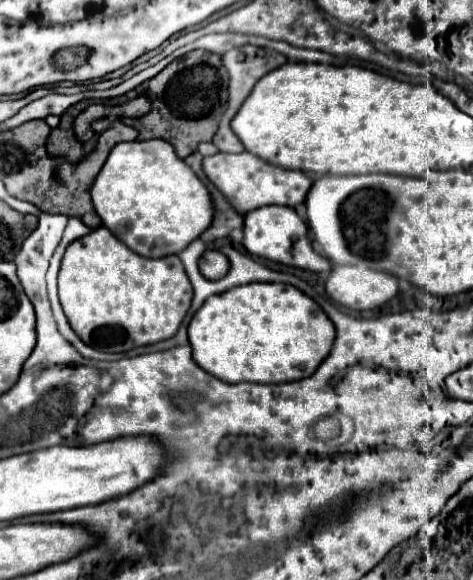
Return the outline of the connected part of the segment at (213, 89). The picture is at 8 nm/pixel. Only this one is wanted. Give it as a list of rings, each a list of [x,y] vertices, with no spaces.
[[[193,50],[181,60],[171,62],[155,78],[145,82],[145,94],[151,100],[151,110],[141,118],[133,118],[133,126],[139,132],[137,140],[161,138],[175,148],[179,158],[193,154],[197,144],[211,142],[217,130],[217,122],[227,106],[227,82],[229,74],[219,54]]]

